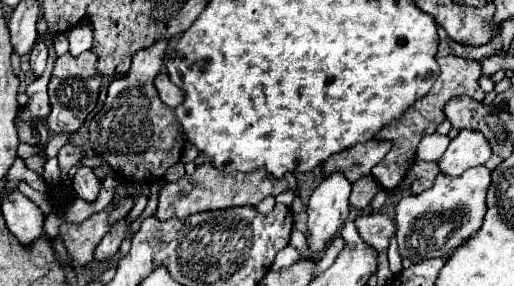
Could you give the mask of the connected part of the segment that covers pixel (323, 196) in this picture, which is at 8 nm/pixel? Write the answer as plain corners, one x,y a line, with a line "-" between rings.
332,172
314,188
306,210
310,230
310,256
302,258
314,258
322,248
326,248
326,242
332,240
336,232
342,228
350,212
348,196
350,182
342,172

